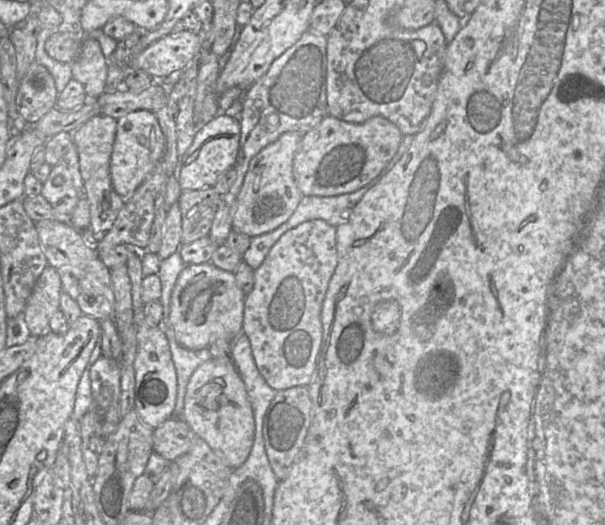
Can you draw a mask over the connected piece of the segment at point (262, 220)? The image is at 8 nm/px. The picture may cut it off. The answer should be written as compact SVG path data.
M285 132L250 160L237 196L233 231L250 237L258 236L276 229L294 213L303 197L293 176L293 159L302 137L303 134L299 132Z

